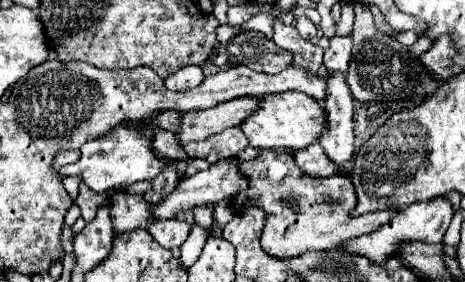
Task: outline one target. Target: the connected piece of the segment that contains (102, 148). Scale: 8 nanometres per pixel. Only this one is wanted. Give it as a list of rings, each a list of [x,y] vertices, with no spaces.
[[[162,110],[150,116],[148,122],[122,122],[120,126],[112,128],[104,138],[86,142],[80,148],[80,160],[72,166],[62,166],[60,174],[62,176],[82,176],[88,188],[94,192],[106,192],[114,188],[124,188],[140,180],[152,180],[158,176],[164,166],[168,164],[164,158],[158,158],[152,150],[154,144],[154,132],[156,130],[172,130],[176,132],[182,120],[182,112],[178,110]]]

